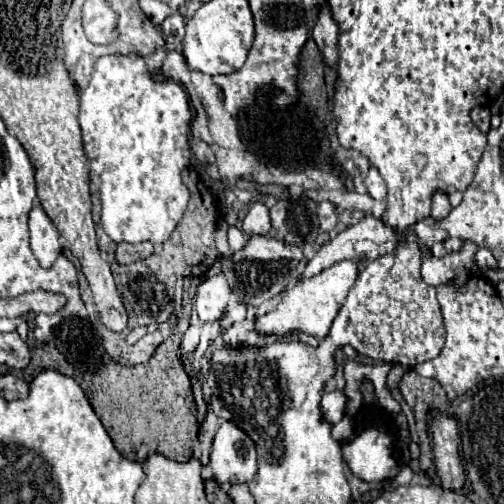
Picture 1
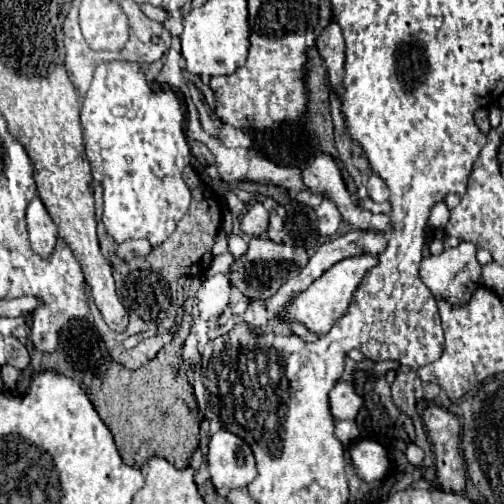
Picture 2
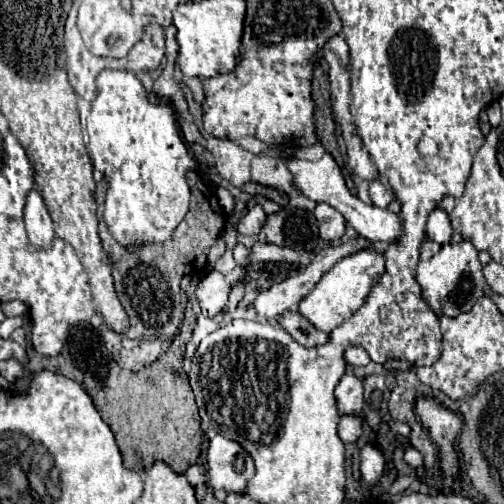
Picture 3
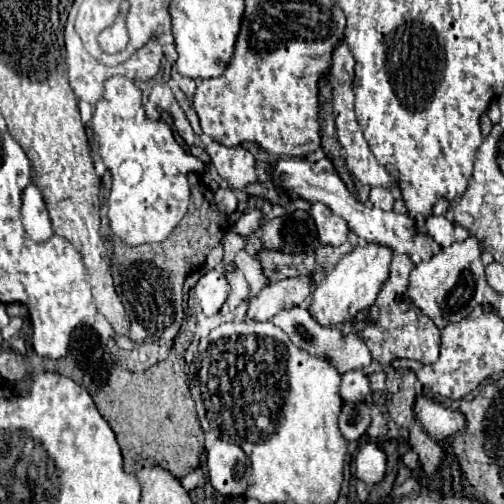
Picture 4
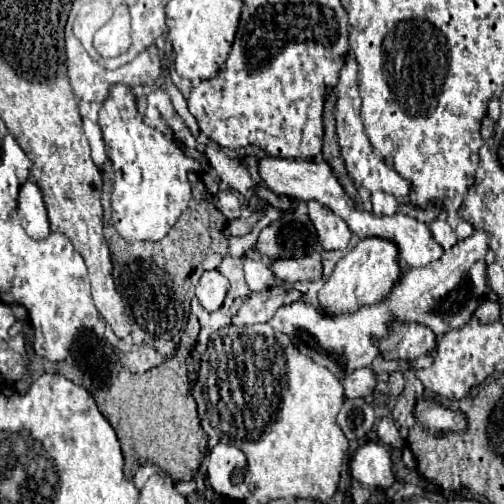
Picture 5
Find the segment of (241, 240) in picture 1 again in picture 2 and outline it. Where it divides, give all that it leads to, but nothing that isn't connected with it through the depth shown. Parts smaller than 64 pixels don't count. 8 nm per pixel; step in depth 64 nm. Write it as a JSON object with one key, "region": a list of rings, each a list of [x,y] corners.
{"region":[[[230,236],[228,238],[228,248],[230,248],[230,252],[232,252],[234,258],[240,258],[248,250],[248,244],[240,236]]]}

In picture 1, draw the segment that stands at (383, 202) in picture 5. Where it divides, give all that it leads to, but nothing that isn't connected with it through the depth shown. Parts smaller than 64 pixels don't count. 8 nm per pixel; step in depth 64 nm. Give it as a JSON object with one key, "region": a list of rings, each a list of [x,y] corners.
{"region":[[[370,168],[366,180],[364,180],[366,188],[368,188],[368,194],[374,198],[374,200],[386,200],[386,184],[382,180],[382,176],[376,172],[376,168]]]}

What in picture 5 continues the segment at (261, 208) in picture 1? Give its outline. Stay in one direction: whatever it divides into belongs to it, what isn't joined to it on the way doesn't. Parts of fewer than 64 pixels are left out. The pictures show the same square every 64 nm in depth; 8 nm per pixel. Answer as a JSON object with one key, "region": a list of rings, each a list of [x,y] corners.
{"region":[[[254,212],[254,214],[250,214],[248,218],[230,220],[230,222],[228,222],[228,228],[226,228],[226,236],[244,236],[244,234],[248,234],[260,218],[262,218],[262,216],[260,216],[258,212]]]}

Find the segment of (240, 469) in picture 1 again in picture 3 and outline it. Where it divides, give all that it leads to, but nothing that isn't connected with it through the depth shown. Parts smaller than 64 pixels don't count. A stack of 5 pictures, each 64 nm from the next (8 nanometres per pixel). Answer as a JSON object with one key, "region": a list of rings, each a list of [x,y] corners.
{"region":[[[216,436],[208,446],[208,474],[216,490],[244,492],[248,480],[254,476],[254,464],[238,442]]]}

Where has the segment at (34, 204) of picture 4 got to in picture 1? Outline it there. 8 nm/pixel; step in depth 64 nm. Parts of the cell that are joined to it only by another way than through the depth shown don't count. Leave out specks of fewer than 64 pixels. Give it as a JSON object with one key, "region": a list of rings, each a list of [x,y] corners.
{"region":[[[36,204],[30,210],[28,226],[30,226],[30,246],[34,256],[44,268],[50,268],[56,256],[60,254],[60,242],[58,242],[60,234],[40,204]]]}

